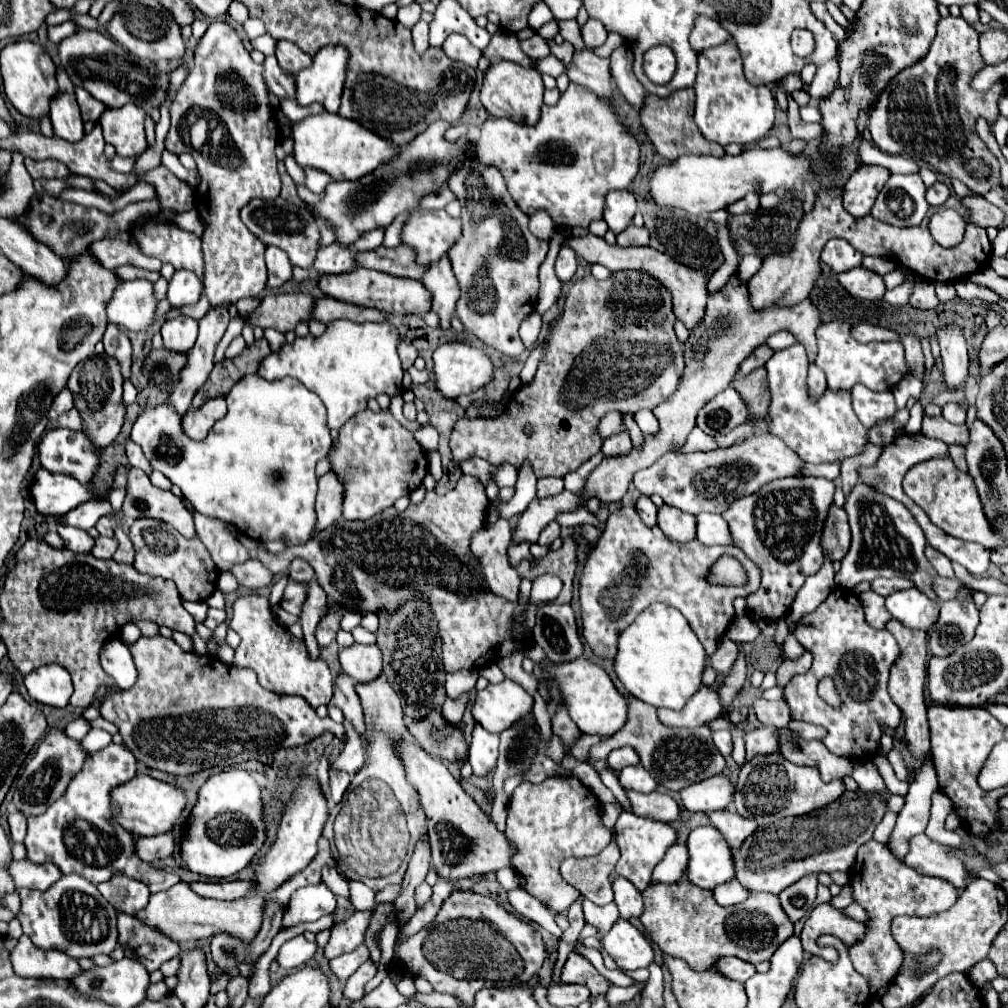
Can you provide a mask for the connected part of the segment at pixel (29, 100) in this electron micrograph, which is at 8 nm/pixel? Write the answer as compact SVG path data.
M19 41L13 45L7 45L1 51L1 75L5 85L5 95L11 101L11 105L25 117L41 119L49 115L49 103L59 93L57 79L55 79L55 63L45 53L45 49L31 41Z

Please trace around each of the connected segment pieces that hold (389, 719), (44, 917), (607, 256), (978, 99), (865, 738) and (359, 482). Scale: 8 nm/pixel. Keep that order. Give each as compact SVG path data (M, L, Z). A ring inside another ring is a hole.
M381 673L377 679L373 679L369 683L357 683L355 691L357 691L357 695L361 699L361 705L363 705L363 711L365 711L365 725L367 725L367 731L369 731L369 745L367 745L367 753L365 753L367 761L365 761L363 769L353 777L353 783L361 783L363 779L375 777L375 779L385 781L391 787L391 791L395 793L397 801L401 803L403 813L407 817L409 833L411 833L411 849L413 849L417 839L427 833L427 827L425 827L425 813L421 811L421 803L417 799L417 791L413 791L413 787L409 787L409 783L405 783L405 771L401 771L401 763L397 763L397 755L393 755L393 747L389 747L389 735L391 733L401 735L401 737L409 735L407 723L403 719L403 707L401 707L401 701L399 701L399 693L387 681L385 673Z
M59 879L47 891L29 889L29 895L23 895L21 889L19 895L21 911L17 913L17 919L21 921L23 933L37 947L59 949L71 957L93 957L97 953L107 955L117 947L117 913L109 907L109 903L105 903L105 897L97 891L97 887L85 883L85 879Z
M585 235L585 237L567 237L565 245L569 245L577 257L583 257L589 263L599 263L603 267L607 267L609 271L625 271L625 269L637 269L637 271L647 271L649 275L653 275L655 279L659 279L659 283L663 283L671 295L673 295L673 311L677 315L679 321L683 321L683 325L693 331L693 327L697 327L705 315L705 305L707 305L707 281L709 275L701 273L701 271L689 271L689 267L681 265L681 263L673 263L673 259L669 259L669 255L659 253L653 247L619 247L609 245L603 237L597 235Z
M961 17L941 19L929 53L895 75L873 103L873 111L869 111L873 143L881 151L925 161L945 177L959 179L975 193L991 191L1001 181L999 161L979 139L975 119L981 115L993 123L999 115L997 99L1005 95L1005 91L1001 83L995 83L985 93L969 87L969 79L983 65L979 55L979 33Z
M841 589L831 591L811 615L805 615L797 623L793 635L813 653L811 669L803 675L793 675L785 687L785 701L791 707L793 719L825 727L829 733L823 743L831 753L867 759L877 749L881 737L879 723L883 721L887 727L897 729L903 715L887 693L889 669L901 655L895 637L885 629L869 627L863 619L859 597L853 591ZM825 675L833 677L835 687L843 697L841 707L831 707L817 695L817 683Z
M365 409L361 415L355 415L351 423L339 429L329 459L331 471L343 483L343 517L349 521L369 519L391 507L399 497L417 489L427 473L425 451L413 433L395 421L389 411L373 413Z

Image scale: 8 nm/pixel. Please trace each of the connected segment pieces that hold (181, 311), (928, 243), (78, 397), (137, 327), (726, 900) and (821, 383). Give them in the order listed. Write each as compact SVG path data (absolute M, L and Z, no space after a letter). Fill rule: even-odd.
M201 293L201 299L199 299L197 303L187 305L187 307L173 309L167 314L167 319L171 320L179 315L189 315L189 317L193 317L193 319L197 319L197 321L199 321L199 319L209 311L209 307L211 307L209 299L205 297L205 293Z
M821 189L819 195L817 195L817 203L815 203L813 211L807 213L799 223L793 251L789 255L769 255L763 261L761 269L751 277L751 281L747 285L751 307L755 311L763 311L771 305L791 307L791 305L797 305L803 299L807 299L809 291L813 289L817 275L821 273L821 267L819 267L821 249L833 237L841 237L841 239L849 241L863 255L887 257L893 263L903 265L905 269L913 271L917 277L933 281L933 283L937 283L937 281L955 283L955 281L969 277L971 273L977 273L979 269L987 267L989 255L991 255L991 243L987 239L985 229L979 227L979 225L975 225L975 231L965 231L965 239L957 247L945 249L939 243L935 243L927 225L929 225L929 219L933 217L933 213L937 213L941 209L955 209L961 215L969 217L969 211L961 203L961 199L949 197L941 207L929 207L921 225L903 229L903 227L893 227L889 223L881 223L881 221L873 219L871 215L867 215L863 219L853 219L853 215L849 215L843 209L841 189Z
M95 353L81 361L71 377L67 379L67 389L75 397L75 409L79 411L83 419L83 435L91 441L95 451L105 449L121 431L123 417L125 417L125 407L121 403L121 393L123 393L123 379L117 367L115 359L109 359L105 353Z
M125 281L119 283L107 303L107 319L127 331L147 331L155 319L157 299L153 299L153 283Z
M735 879L733 883L727 883L725 887L713 889L713 895L719 905L735 905L735 903L745 901L751 895L751 891L749 889L745 891L745 887L741 883L737 883L737 879Z
M811 365L809 367L809 389L813 391L813 395L821 395L821 391L825 391L825 387L827 387L825 373L819 367Z

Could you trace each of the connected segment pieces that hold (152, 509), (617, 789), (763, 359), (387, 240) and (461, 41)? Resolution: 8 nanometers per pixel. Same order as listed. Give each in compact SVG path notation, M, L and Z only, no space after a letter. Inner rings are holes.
M129 469L127 475L127 497L123 503L123 515L131 519L153 517L173 525L183 537L197 537L193 527L193 515L171 491L153 487L147 473L141 469Z
M606 769L600 773L600 777L604 785L612 791L616 799L625 807L626 811L633 812L625 790L621 787L618 781L617 775L614 774L612 770Z
M763 345L763 347L757 347L757 351L753 351L753 355L749 355L749 359L745 359L745 363L741 365L739 369L739 375L747 375L759 367L763 367L773 355L773 349L769 345Z
M407 212L397 216L393 223L386 228L383 246L387 248L395 248L401 243L401 229L409 215L410 213Z
M453 33L445 39L443 43L443 51L455 59L455 61L461 61L461 63L467 63L469 67L477 67L477 61L481 57L481 51L477 47L471 45L471 41L465 37L465 35L459 35L459 33Z

